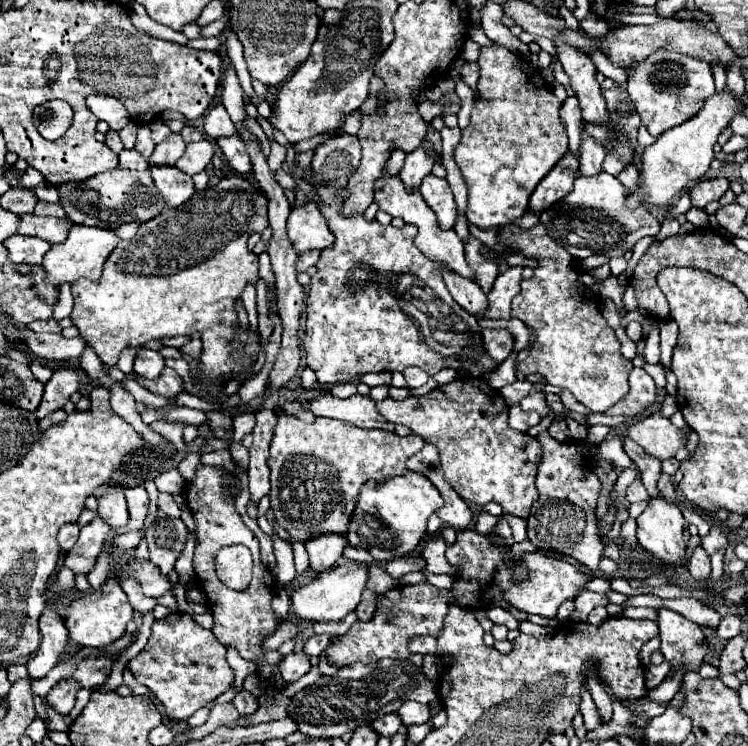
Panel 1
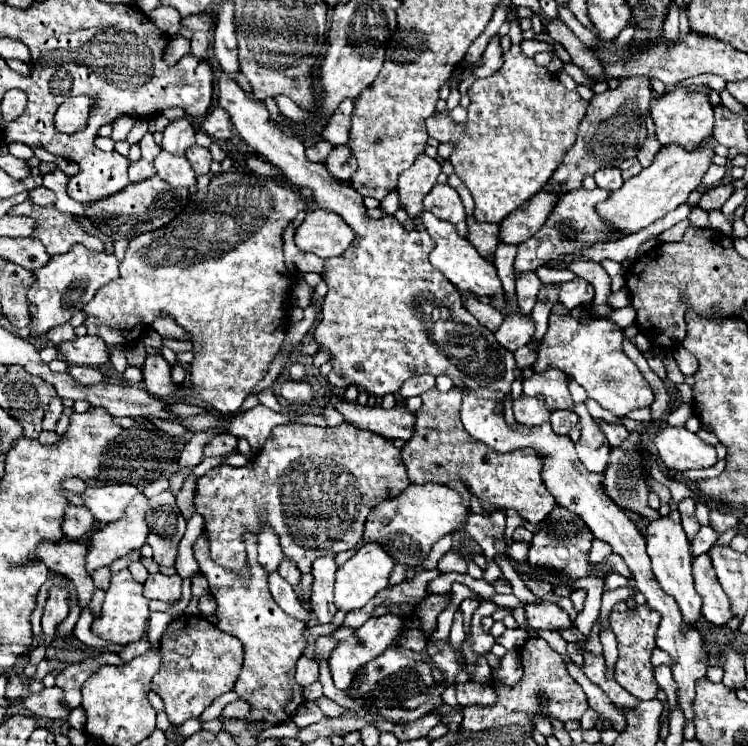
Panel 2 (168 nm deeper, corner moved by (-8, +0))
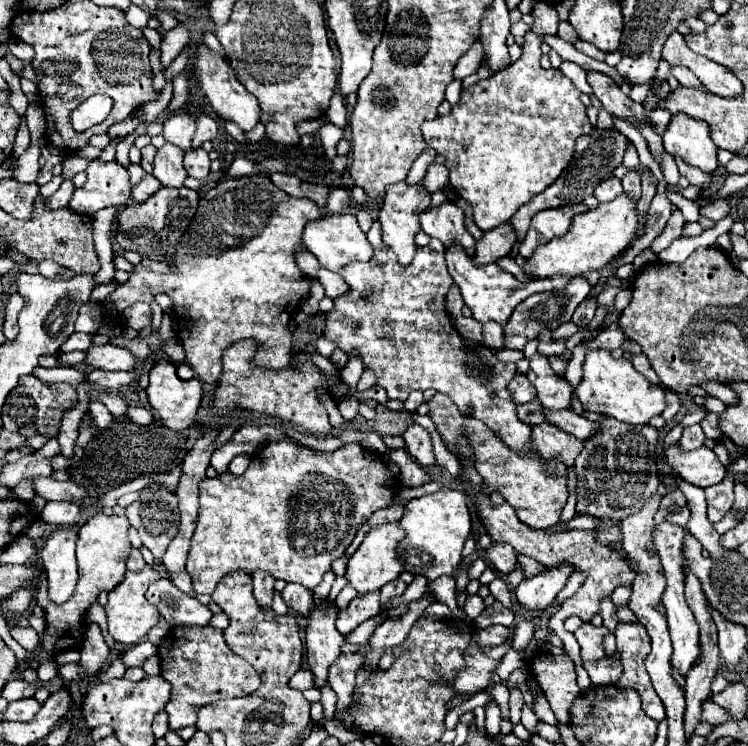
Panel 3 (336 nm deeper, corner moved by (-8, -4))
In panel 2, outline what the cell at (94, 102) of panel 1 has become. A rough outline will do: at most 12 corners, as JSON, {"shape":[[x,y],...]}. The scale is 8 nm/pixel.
{"shape":[[118,116],[112,126],[112,140],[126,140],[136,118]]}

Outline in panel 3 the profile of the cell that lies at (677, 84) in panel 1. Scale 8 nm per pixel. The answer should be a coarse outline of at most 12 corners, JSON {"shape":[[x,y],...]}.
{"shape":[[678,112],[664,150],[704,172],[718,168],[706,122]]}

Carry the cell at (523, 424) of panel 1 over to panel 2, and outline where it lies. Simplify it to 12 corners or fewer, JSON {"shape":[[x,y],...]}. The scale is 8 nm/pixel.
{"shape":[[520,396],[514,416],[526,426],[550,418],[542,398]]}

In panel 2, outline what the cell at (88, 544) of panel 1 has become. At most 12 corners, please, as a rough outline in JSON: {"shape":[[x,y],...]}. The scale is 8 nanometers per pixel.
{"shape":[[42,542],[36,558],[76,586],[80,612],[90,604],[94,582],[82,542]]}

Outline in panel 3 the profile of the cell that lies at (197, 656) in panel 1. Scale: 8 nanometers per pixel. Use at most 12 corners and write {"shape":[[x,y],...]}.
{"shape":[[210,626],[158,646],[170,730],[200,706],[258,690],[256,670]]}

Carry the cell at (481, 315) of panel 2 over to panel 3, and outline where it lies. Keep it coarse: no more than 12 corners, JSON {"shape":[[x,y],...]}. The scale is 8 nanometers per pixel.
{"shape":[[486,322],[482,326],[484,344],[492,350],[504,348],[500,324]]}

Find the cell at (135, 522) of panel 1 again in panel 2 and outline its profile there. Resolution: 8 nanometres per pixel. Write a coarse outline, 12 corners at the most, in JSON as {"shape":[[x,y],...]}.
{"shape":[[144,494],[88,540],[86,570],[110,566],[146,542]]}

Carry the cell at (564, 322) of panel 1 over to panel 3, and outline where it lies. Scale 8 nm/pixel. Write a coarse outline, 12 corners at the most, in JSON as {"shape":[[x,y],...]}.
{"shape":[[588,350],[576,396],[586,412],[646,424],[662,386],[626,358]]}

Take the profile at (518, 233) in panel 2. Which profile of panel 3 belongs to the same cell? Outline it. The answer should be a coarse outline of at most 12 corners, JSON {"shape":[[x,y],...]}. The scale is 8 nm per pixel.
{"shape":[[510,222],[484,234],[474,262],[492,264],[516,244]]}

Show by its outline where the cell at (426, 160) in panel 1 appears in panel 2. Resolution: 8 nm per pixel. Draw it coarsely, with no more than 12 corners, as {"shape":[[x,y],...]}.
{"shape":[[420,154],[400,174],[396,192],[408,214],[404,230],[422,212],[440,164]]}

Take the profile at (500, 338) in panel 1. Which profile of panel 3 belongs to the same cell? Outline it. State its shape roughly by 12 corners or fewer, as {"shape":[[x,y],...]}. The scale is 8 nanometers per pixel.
{"shape":[[592,286],[528,296],[504,326],[506,348],[524,350],[542,328],[570,322]]}

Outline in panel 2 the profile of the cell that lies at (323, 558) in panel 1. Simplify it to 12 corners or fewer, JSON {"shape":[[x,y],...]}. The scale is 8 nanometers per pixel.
{"shape":[[334,554],[314,562],[310,612],[330,624],[334,606]]}

